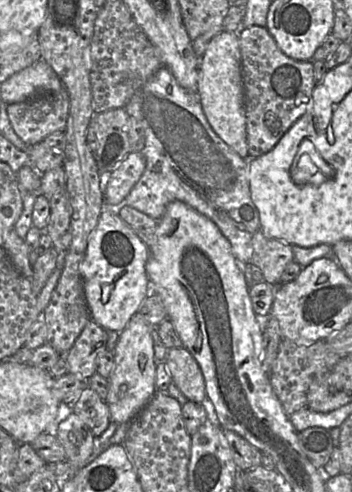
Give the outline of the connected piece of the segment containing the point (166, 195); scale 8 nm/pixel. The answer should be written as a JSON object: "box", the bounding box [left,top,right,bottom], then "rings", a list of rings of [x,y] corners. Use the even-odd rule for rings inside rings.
{"box":[117,66,260,288],"rings":[[[162,66],[130,99],[128,104],[124,107],[125,111],[129,116],[133,116],[141,121],[143,127],[145,129],[146,134],[146,143],[145,147],[141,151],[145,158],[146,167],[145,170],[139,179],[139,181],[134,185],[130,193],[127,197],[117,205],[118,214],[119,209],[123,206],[130,206],[135,208],[136,210],[148,215],[149,217],[159,220],[162,218],[166,211],[166,207],[170,202],[173,201],[181,201],[185,204],[189,205],[190,207],[194,208],[200,214],[211,219],[220,229],[222,234],[228,239],[231,244],[232,252],[236,258],[236,260],[247,263],[245,264],[244,268],[244,277],[248,288],[251,288],[255,282],[252,277],[252,265],[251,257],[252,257],[252,237],[256,231],[260,229],[260,221],[259,221],[259,212],[256,208],[255,204],[251,199],[251,192],[250,192],[250,185],[249,185],[249,163],[239,156],[232,148],[230,148],[212,129],[210,124],[208,123],[206,116],[202,110],[199,98],[197,93],[190,92],[187,89],[183,88],[179,85],[177,80],[175,79],[174,75],[170,72],[170,70],[166,66]]]}

